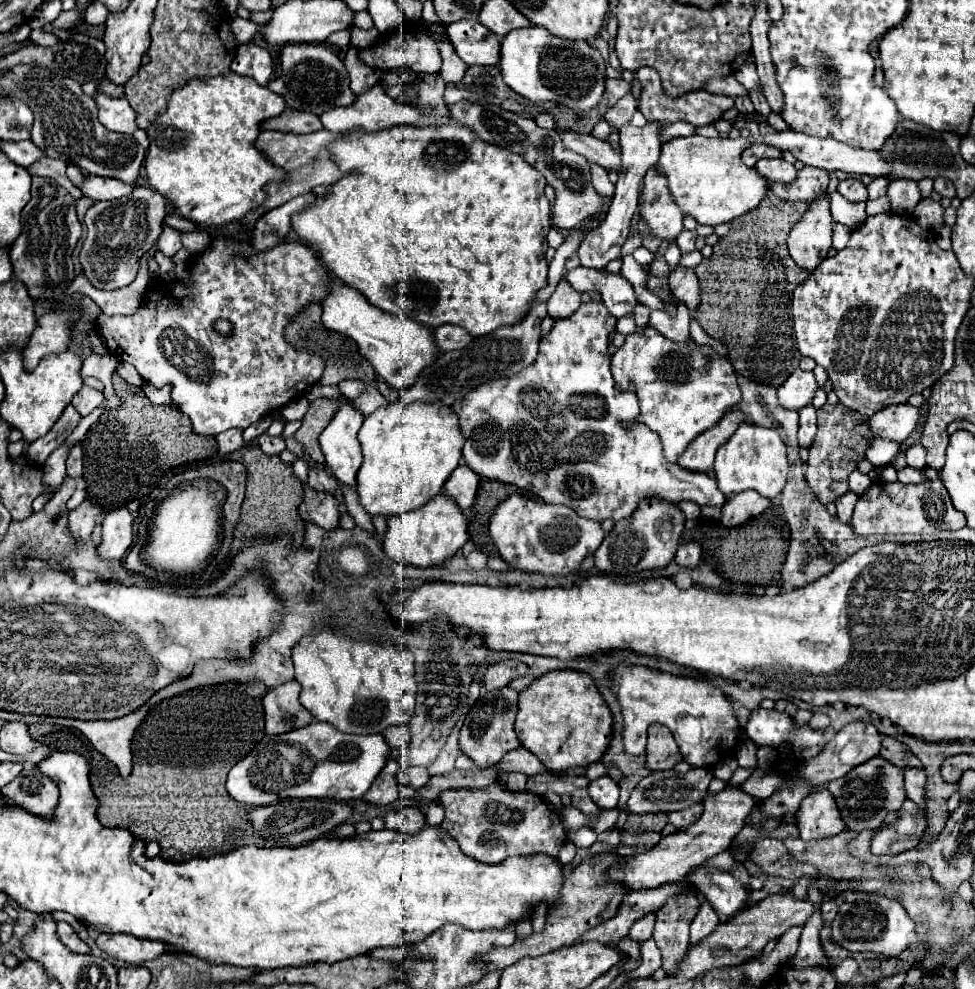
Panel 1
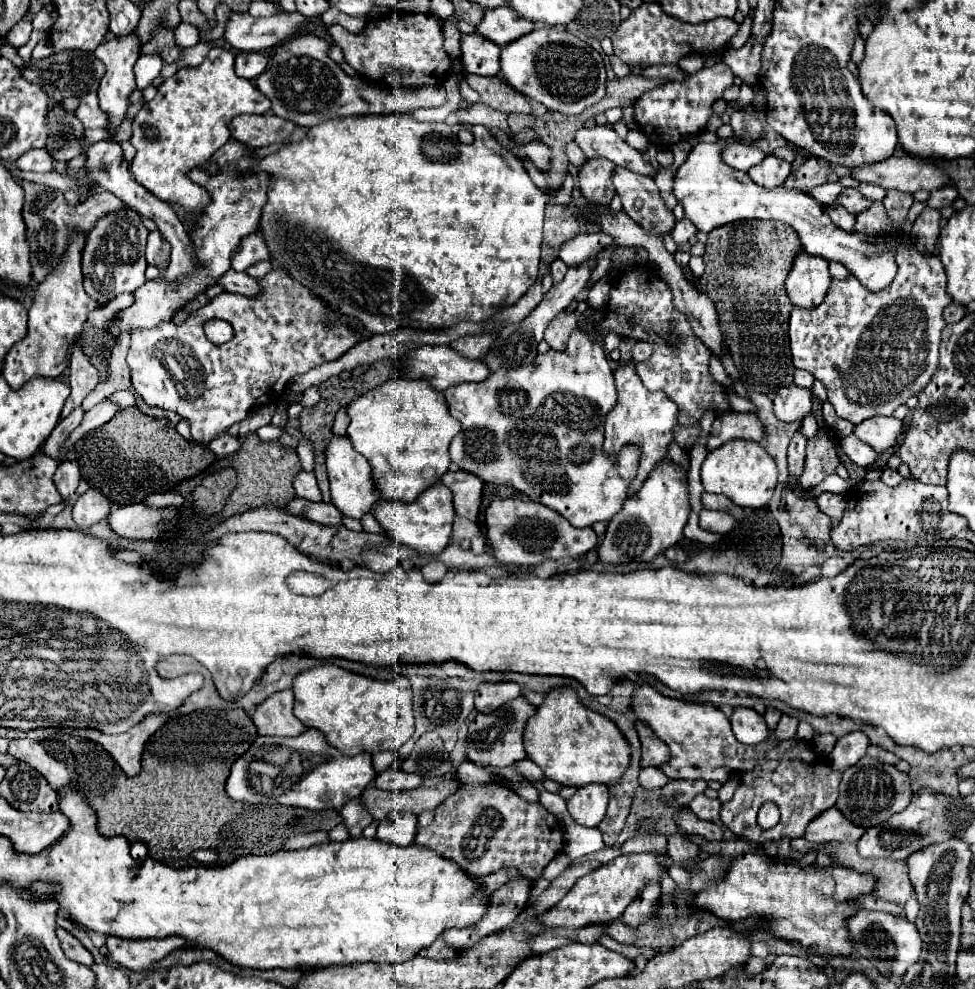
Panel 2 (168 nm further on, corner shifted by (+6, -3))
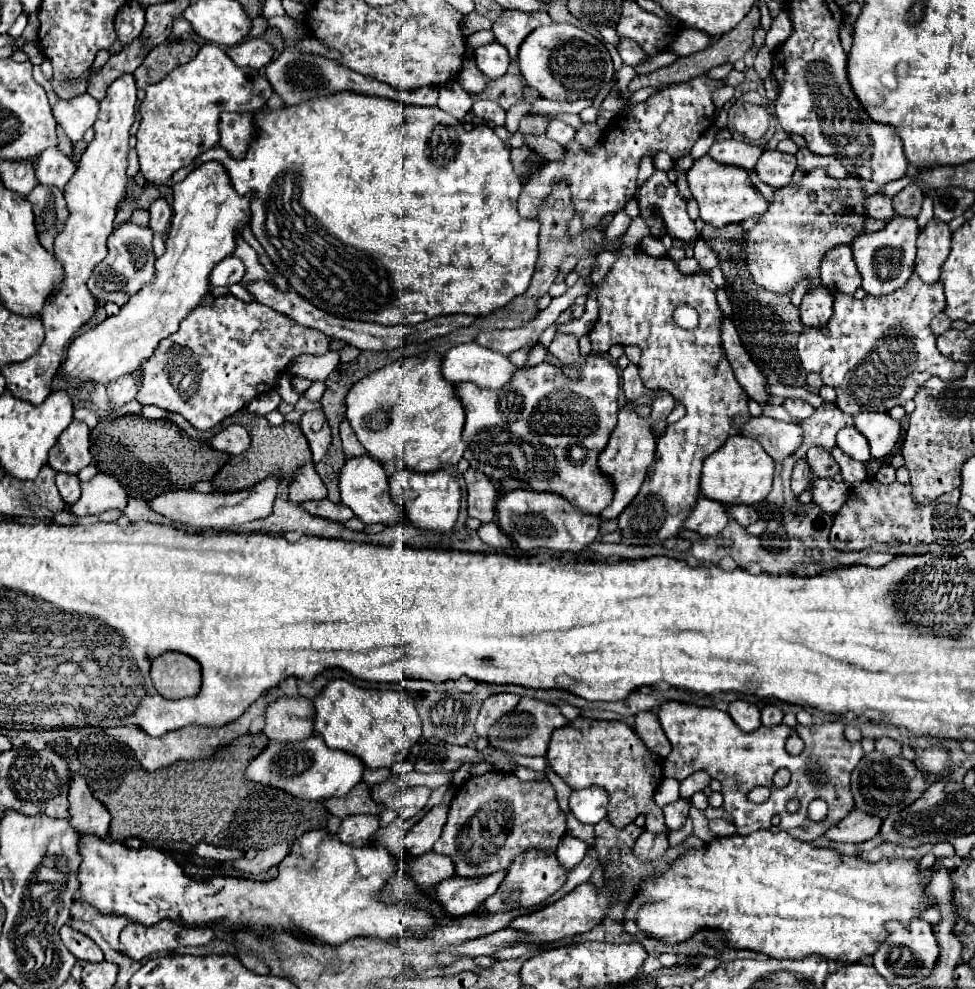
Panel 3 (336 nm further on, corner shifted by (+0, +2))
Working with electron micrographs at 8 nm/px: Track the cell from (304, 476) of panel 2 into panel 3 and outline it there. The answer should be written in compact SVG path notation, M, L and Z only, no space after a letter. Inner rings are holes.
M307 462L303 468L297 470L295 480L289 484L289 500L299 504L305 500L323 500L327 498L327 488L321 482L319 474L315 472L315 464Z

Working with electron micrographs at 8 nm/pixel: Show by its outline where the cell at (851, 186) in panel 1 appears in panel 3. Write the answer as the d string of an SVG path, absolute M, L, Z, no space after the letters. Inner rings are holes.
M873 194L873 196L865 196L865 198L867 198L867 216L883 218L883 220L891 220L895 216L889 196Z

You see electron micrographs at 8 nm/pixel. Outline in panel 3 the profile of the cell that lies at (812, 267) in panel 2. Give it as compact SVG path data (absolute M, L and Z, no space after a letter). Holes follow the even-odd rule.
M819 286L819 290L809 290L803 296L803 302L799 306L801 320L805 326L821 326L829 322L833 314L833 296L825 286Z

